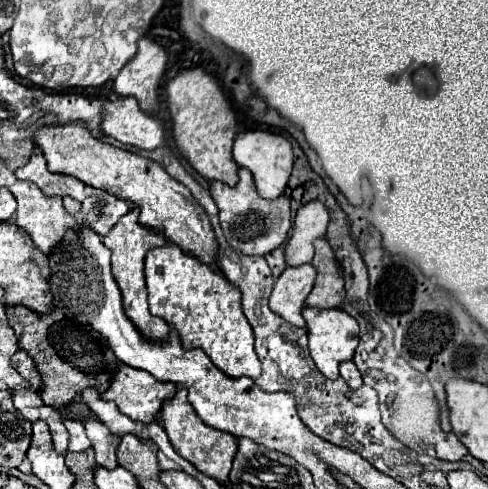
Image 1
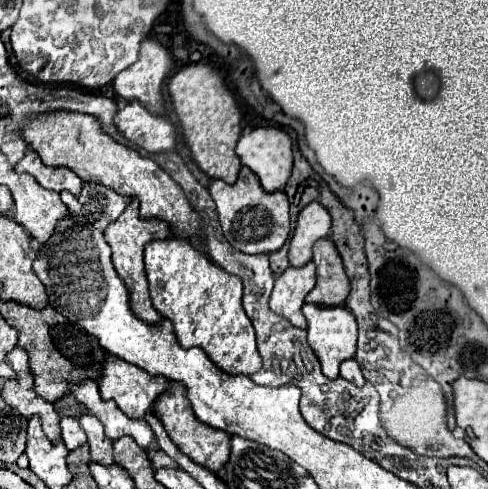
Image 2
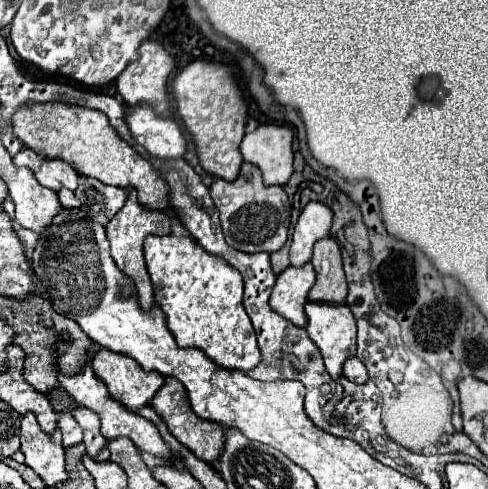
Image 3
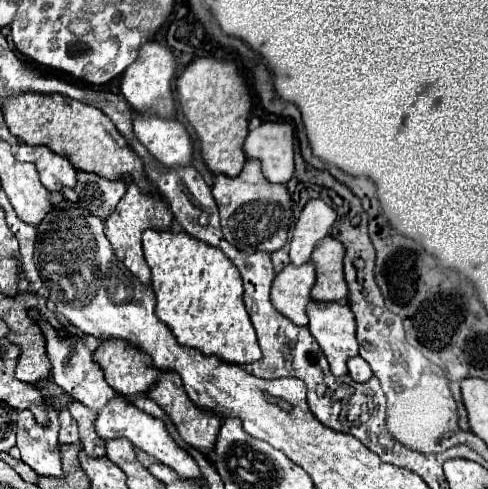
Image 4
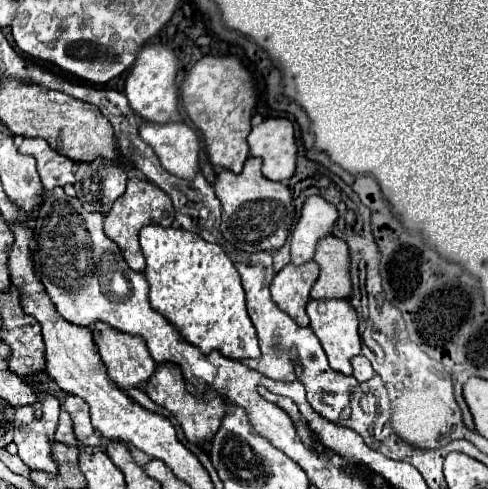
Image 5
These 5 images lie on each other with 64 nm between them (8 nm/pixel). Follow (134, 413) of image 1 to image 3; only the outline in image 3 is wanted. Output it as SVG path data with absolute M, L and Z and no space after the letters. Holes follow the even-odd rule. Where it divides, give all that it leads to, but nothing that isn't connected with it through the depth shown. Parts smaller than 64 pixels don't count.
M100 348L92 360L94 372L104 380L104 384L108 386L108 392L112 392L112 396L122 402L126 408L130 410L138 410L142 404L148 404L152 400L152 396L160 390L160 386L164 384L164 376L158 372L144 372L140 368L140 364L136 364L136 360L132 360L130 356L124 356L120 352L112 352L108 348Z

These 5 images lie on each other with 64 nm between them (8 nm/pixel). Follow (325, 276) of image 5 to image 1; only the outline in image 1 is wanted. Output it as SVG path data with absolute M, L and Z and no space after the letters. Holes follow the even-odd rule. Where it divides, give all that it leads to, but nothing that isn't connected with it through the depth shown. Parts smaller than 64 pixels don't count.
M318 238L314 242L314 250L312 264L316 268L316 284L306 298L306 306L340 308L346 296L342 268L326 238Z

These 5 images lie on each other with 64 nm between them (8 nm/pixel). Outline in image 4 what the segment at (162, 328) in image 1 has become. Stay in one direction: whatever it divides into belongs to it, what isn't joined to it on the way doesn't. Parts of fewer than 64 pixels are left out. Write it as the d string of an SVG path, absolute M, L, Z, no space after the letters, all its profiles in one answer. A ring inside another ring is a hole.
M136 182L128 184L128 190L124 194L124 198L118 202L116 210L104 220L104 232L106 238L110 240L116 256L126 264L126 268L140 278L142 284L150 284L150 268L142 256L142 242L140 236L146 228L154 228L154 230L170 230L170 224L174 220L174 214L170 210L170 206L166 204L166 200L158 194L152 192L144 192Z

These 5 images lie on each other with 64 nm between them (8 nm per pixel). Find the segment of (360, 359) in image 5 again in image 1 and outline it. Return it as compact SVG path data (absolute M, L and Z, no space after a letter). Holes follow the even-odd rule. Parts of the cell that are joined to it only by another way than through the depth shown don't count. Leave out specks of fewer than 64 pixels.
M352 360L340 364L340 376L348 382L350 388L360 388L364 384L362 382L362 374L360 374L360 370L356 368L356 364Z

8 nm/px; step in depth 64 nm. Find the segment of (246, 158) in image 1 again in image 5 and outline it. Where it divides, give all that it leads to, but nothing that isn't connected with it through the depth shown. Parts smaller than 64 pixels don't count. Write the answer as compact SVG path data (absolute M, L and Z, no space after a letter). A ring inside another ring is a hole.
M266 118L258 126L252 128L248 136L250 144L250 156L260 156L262 162L262 174L268 180L276 182L288 182L294 174L296 168L296 158L298 158L298 146L294 138L294 124L288 118Z

